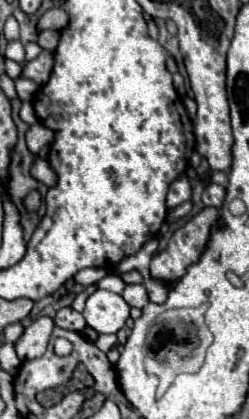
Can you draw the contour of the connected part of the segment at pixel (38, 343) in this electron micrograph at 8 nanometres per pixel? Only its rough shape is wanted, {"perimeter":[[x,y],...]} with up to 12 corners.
{"perimeter":[[36,318],[16,342],[20,360],[46,352],[54,320]]}

